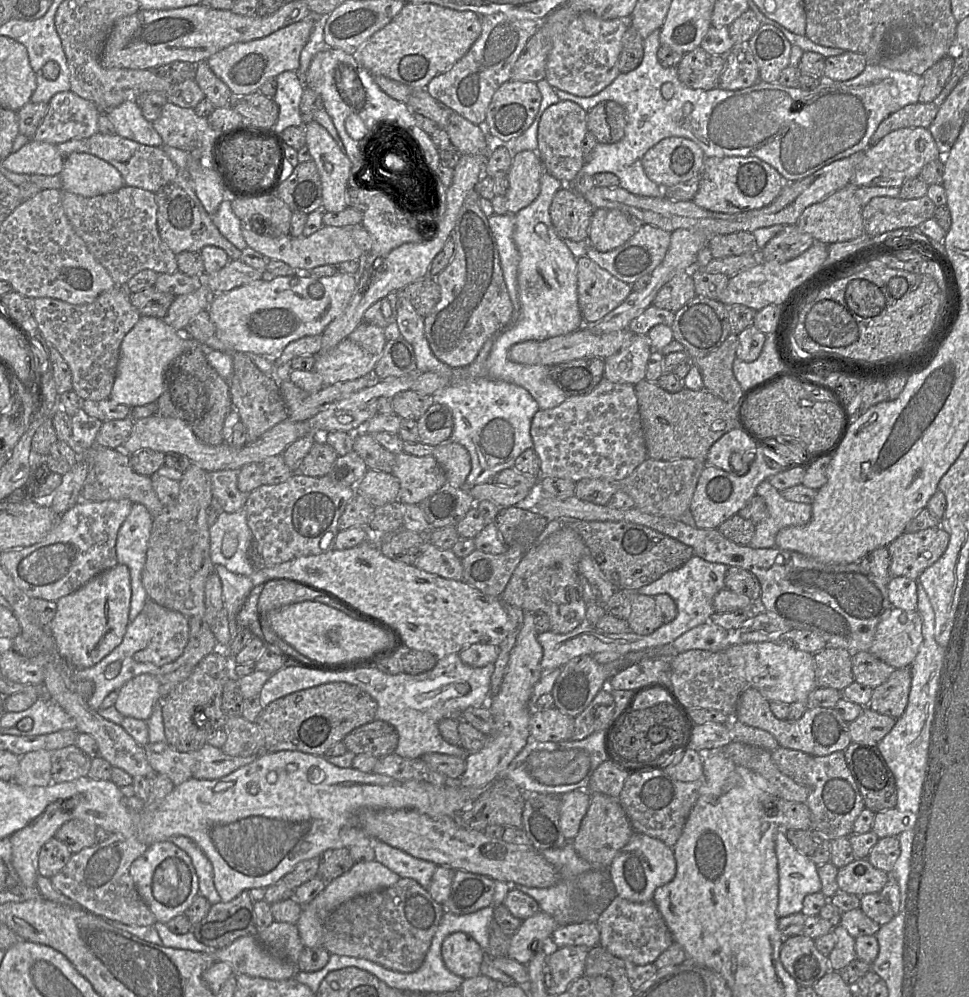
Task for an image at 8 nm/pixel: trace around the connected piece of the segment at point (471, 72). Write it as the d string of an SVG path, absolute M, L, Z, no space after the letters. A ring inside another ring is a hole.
M503 13L481 16L481 33L470 49L447 71L435 76L427 85L427 92L470 122L483 126L487 109L494 93L506 81L511 80L514 64L526 43L538 30L540 22L535 20L516 19Z

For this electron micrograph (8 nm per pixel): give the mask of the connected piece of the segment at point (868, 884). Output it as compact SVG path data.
M855 859L839 868L837 873L838 893L862 897L880 893L890 879L890 874L874 868L867 859Z

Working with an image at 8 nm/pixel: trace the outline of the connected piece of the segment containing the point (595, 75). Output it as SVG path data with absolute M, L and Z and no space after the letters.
M585 12L570 22L553 40L547 56L545 79L553 89L590 97L610 85L620 74L618 59L629 18L603 20Z

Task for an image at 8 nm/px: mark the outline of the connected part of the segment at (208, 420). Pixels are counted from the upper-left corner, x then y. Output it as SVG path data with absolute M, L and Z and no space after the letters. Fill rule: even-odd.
M204 346L189 349L167 368L164 390L156 403L157 411L153 415L183 420L205 444L219 445L224 442L224 420L233 408L230 385L229 381L221 377L207 362L207 350Z

